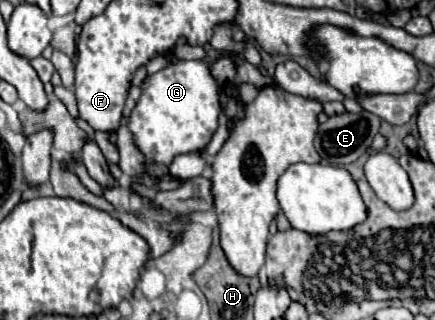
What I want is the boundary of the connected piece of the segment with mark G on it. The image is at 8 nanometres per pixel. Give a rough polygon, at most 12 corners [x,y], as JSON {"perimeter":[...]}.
{"perimeter":[[205,61],[149,75],[129,117],[141,153],[169,165],[209,145],[219,95]]}

